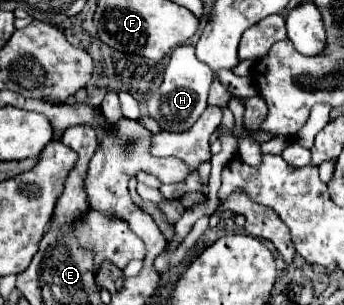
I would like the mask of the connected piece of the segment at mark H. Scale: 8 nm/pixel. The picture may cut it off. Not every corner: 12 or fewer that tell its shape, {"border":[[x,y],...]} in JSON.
{"border":[[195,47],[171,53],[149,117],[183,133],[207,107],[213,71]]}

